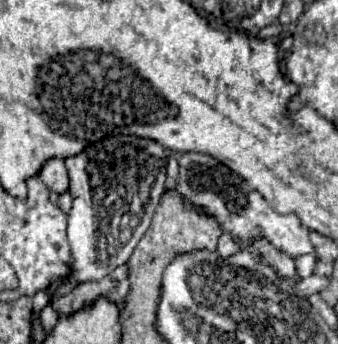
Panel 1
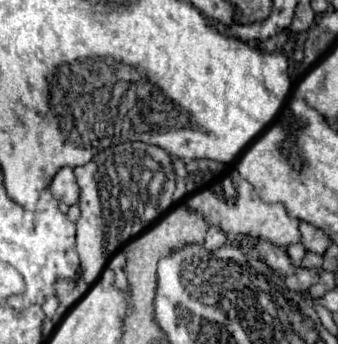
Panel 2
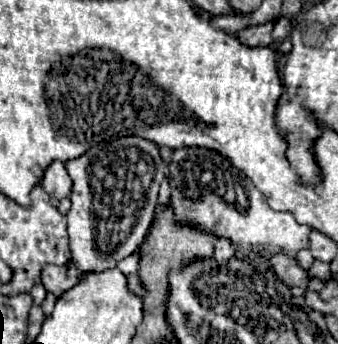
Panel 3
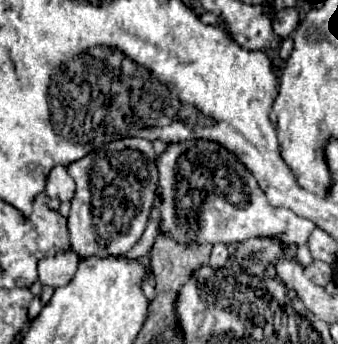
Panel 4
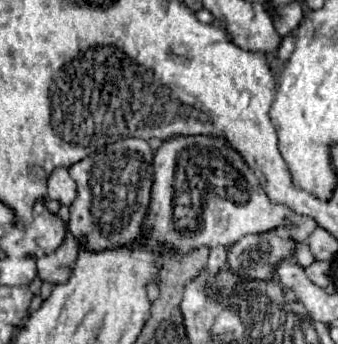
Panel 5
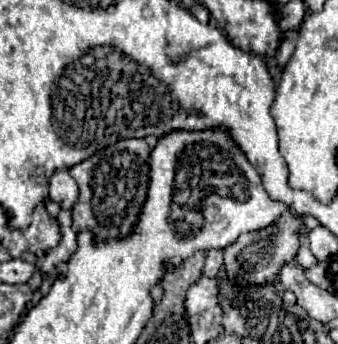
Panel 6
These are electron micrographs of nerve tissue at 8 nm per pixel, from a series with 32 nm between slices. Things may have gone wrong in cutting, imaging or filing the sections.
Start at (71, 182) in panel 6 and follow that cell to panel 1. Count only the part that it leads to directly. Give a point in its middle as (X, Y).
(54, 174)

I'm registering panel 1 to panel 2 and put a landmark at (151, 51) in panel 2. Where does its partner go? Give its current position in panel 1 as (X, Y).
(139, 40)

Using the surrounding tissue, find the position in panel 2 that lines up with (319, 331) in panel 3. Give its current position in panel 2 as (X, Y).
(312, 325)

